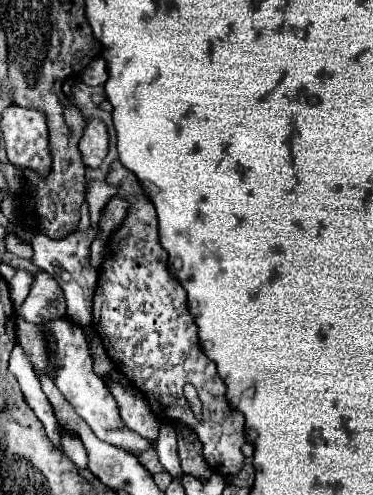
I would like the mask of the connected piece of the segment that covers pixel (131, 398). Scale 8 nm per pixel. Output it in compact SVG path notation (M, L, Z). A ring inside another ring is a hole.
M107 380L107 386L117 400L121 420L125 422L125 426L129 430L137 432L139 436L151 440L151 444L155 444L161 422L155 418L155 414L151 412L151 408L143 400L143 396L137 396L131 388L125 388L123 384L115 384L111 380Z

